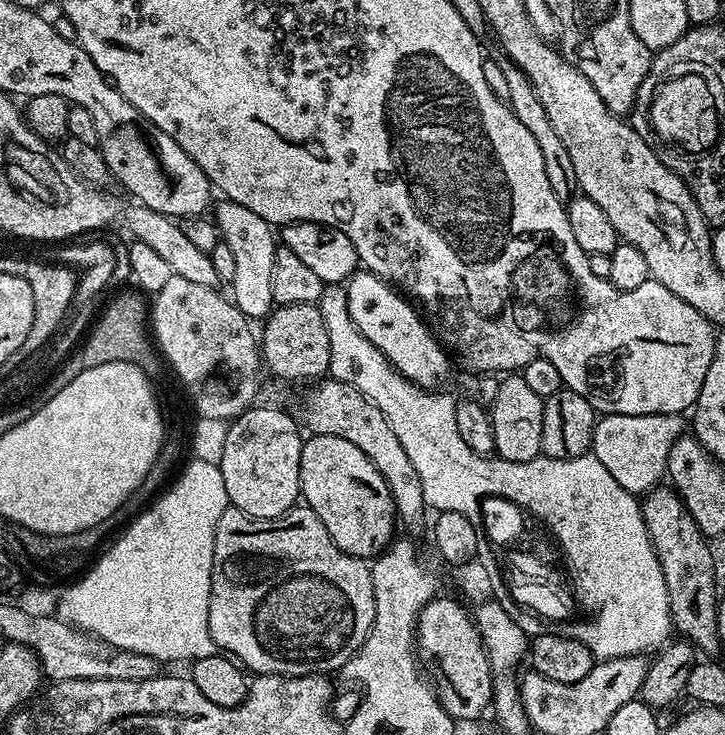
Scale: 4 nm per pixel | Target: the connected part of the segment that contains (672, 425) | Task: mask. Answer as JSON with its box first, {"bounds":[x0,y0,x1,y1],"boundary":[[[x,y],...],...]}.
{"bounds":[590,414,686,498],"boundary":[[[604,414],[599,417],[592,431],[592,447],[590,449],[591,455],[598,458],[598,462],[602,462],[602,466],[606,466],[606,470],[610,470],[610,475],[614,478],[614,482],[618,482],[618,486],[622,486],[622,490],[631,492],[633,496],[640,498],[651,490],[657,487],[665,479],[668,470],[668,459],[670,458],[670,446],[674,446],[674,442],[679,436],[685,435],[686,420],[683,415],[677,414],[675,416],[663,416],[662,414]]]}

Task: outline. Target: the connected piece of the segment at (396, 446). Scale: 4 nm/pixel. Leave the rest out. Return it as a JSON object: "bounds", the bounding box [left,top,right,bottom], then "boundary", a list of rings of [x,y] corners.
{"bounds":[304,378,426,532],"boundary":[[[324,378],[313,388],[316,389],[304,400],[304,424],[309,428],[307,431],[318,436],[341,436],[346,438],[346,442],[354,442],[354,446],[358,446],[358,450],[362,450],[362,454],[366,454],[366,458],[370,458],[370,462],[378,466],[388,483],[392,498],[396,502],[396,515],[402,521],[403,527],[405,524],[412,532],[422,531],[424,512],[426,513],[422,482],[382,411],[346,382]]]}

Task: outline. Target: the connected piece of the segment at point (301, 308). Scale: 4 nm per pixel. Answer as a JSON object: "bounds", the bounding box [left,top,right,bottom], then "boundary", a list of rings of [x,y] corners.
{"bounds":[258,304,330,381],"boundary":[[[282,304],[273,307],[263,321],[264,333],[258,336],[262,345],[262,360],[280,380],[312,380],[319,381],[328,376],[330,366],[330,338],[326,334],[326,322],[322,322],[322,314],[316,304]]]}

